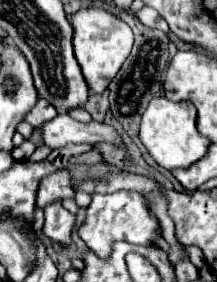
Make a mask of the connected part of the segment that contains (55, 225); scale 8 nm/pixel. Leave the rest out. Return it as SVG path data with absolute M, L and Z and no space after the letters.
M54 200L44 208L44 228L42 230L50 240L56 240L60 244L70 242L70 232L74 230L74 216L62 208L60 200Z

